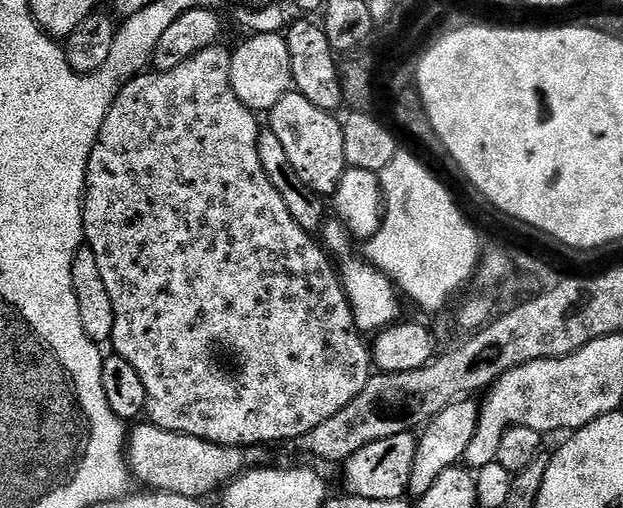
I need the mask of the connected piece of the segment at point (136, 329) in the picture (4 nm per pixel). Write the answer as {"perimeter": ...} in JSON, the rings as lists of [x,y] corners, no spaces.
{"perimeter":[[[214,46],[212,48],[204,48],[199,54],[192,56],[187,62],[183,62],[179,66],[175,66],[175,70],[170,72],[157,72],[150,74],[142,74],[129,81],[121,93],[117,95],[117,101],[111,106],[111,110],[103,117],[101,122],[101,133],[97,135],[97,145],[93,147],[93,153],[89,159],[89,169],[85,172],[85,209],[83,210],[83,226],[85,227],[84,243],[95,254],[95,262],[99,262],[99,275],[103,277],[103,282],[107,286],[107,294],[111,294],[111,306],[115,306],[115,330],[111,341],[111,348],[116,355],[123,357],[127,362],[131,362],[131,366],[135,368],[135,374],[139,374],[139,378],[143,382],[143,390],[145,391],[145,406],[147,409],[148,419],[156,428],[162,428],[168,432],[178,432],[184,436],[194,436],[200,440],[206,440],[212,444],[223,444],[226,446],[250,446],[249,444],[273,444],[276,440],[290,440],[296,442],[305,436],[311,430],[315,430],[315,426],[319,426],[323,422],[327,422],[329,418],[335,414],[339,414],[339,410],[343,410],[353,401],[356,396],[361,393],[363,386],[367,383],[371,375],[371,352],[370,349],[361,342],[362,335],[354,327],[353,315],[350,313],[350,307],[346,301],[346,297],[342,292],[340,281],[336,276],[334,267],[333,270],[329,266],[326,253],[322,251],[316,244],[313,245],[314,237],[308,232],[304,232],[301,227],[295,222],[295,218],[291,218],[291,214],[287,210],[287,206],[283,202],[283,198],[279,198],[279,194],[271,182],[267,178],[265,171],[261,166],[259,158],[259,150],[257,142],[259,139],[259,127],[257,128],[258,117],[252,111],[245,108],[244,105],[237,100],[236,94],[233,93],[229,85],[229,66],[231,52],[228,48],[222,46]]]}

